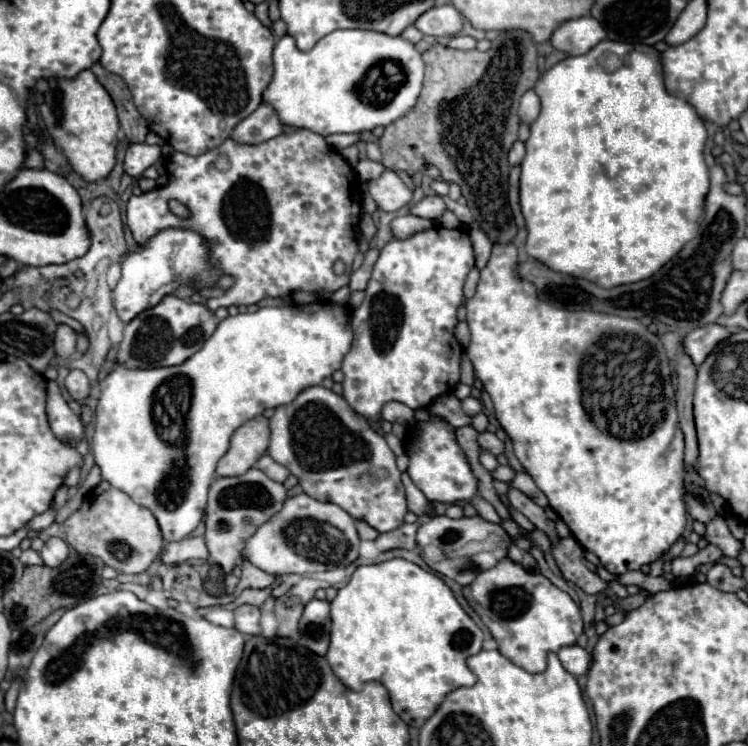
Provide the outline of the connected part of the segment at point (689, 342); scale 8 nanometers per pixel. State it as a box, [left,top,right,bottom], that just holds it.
[683,323,731,367]

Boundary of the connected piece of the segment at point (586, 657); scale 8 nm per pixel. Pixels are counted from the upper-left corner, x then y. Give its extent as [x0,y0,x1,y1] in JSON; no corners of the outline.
[557,645,591,675]

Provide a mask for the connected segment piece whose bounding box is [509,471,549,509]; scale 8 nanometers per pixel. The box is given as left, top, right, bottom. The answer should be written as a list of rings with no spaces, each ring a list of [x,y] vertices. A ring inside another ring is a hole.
[[[523,471],[523,473],[517,473],[517,475],[515,475],[515,479],[513,479],[513,483],[511,483],[509,487],[515,487],[515,489],[523,491],[523,493],[525,493],[525,495],[529,495],[537,505],[541,505],[543,509],[547,509],[547,507],[549,507],[547,497],[539,491],[539,487],[533,483],[533,479],[531,479],[525,471]]]

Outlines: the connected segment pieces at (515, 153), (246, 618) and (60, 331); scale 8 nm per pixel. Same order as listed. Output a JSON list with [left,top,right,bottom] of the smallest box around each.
[[509,141,525,165],[235,605,261,635],[55,325,77,359]]

